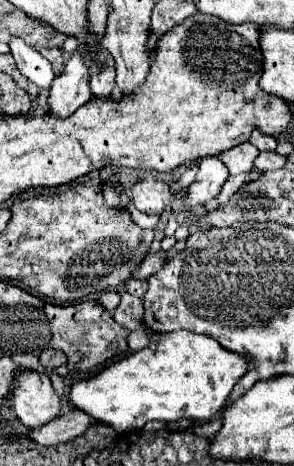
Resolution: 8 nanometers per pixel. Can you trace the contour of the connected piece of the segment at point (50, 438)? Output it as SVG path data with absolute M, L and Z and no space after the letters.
M61 398L59 418L43 424L39 430L31 430L29 438L41 446L55 446L59 442L69 442L75 436L81 436L93 424L91 416L67 404L67 398Z

